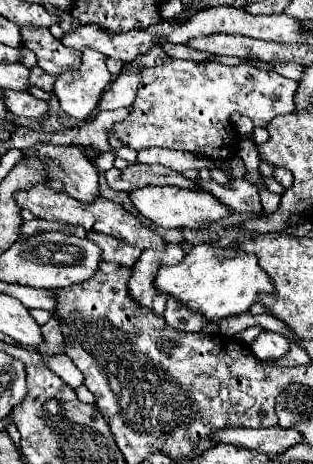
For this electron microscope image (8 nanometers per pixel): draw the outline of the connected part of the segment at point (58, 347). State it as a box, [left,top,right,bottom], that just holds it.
[40,312,64,356]

